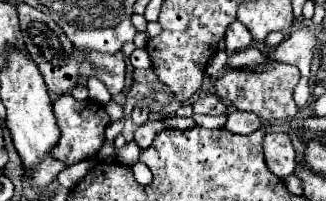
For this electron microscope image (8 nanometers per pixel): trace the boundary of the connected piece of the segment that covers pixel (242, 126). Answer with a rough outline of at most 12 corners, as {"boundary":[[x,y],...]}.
{"boundary":[[232,110],[226,128],[234,134],[252,134],[260,118]]}

